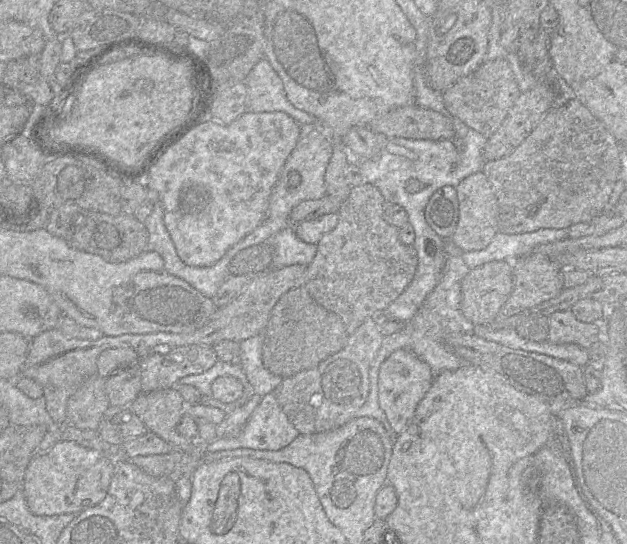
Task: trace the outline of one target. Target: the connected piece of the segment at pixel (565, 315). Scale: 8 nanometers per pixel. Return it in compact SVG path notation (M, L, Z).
M570 309L557 311L548 316L548 336L551 344L575 344L589 350L594 344L601 342L600 323L578 321Z

